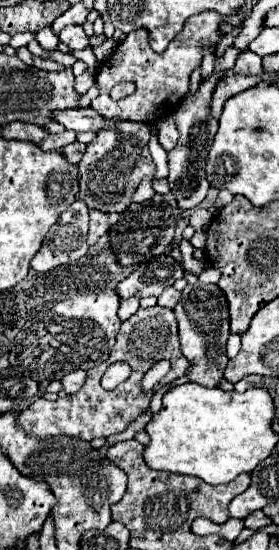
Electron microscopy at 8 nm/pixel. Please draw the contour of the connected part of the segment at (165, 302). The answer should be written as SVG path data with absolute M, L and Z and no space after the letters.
M166 288L162 292L162 296L158 298L158 306L166 306L166 308L174 308L180 300L180 292L176 288Z

